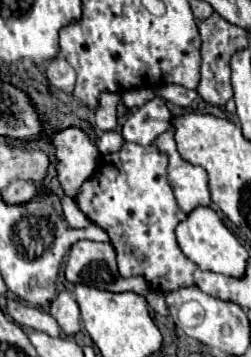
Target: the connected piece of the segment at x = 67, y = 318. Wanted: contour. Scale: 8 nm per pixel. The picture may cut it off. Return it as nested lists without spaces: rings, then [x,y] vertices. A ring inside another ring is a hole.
[[[60,292],[52,304],[50,304],[50,314],[58,320],[60,328],[64,334],[68,336],[74,336],[82,330],[80,326],[80,310],[78,310],[78,304],[76,300],[68,294],[68,292]]]

